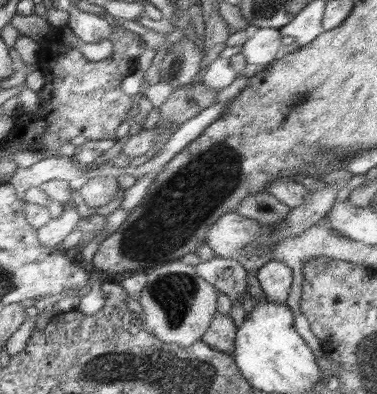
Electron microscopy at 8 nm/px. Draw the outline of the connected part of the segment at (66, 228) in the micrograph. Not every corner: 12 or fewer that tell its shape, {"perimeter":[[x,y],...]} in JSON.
{"perimeter":[[73,200],[38,231],[42,245],[58,247],[75,230],[80,214]]}

